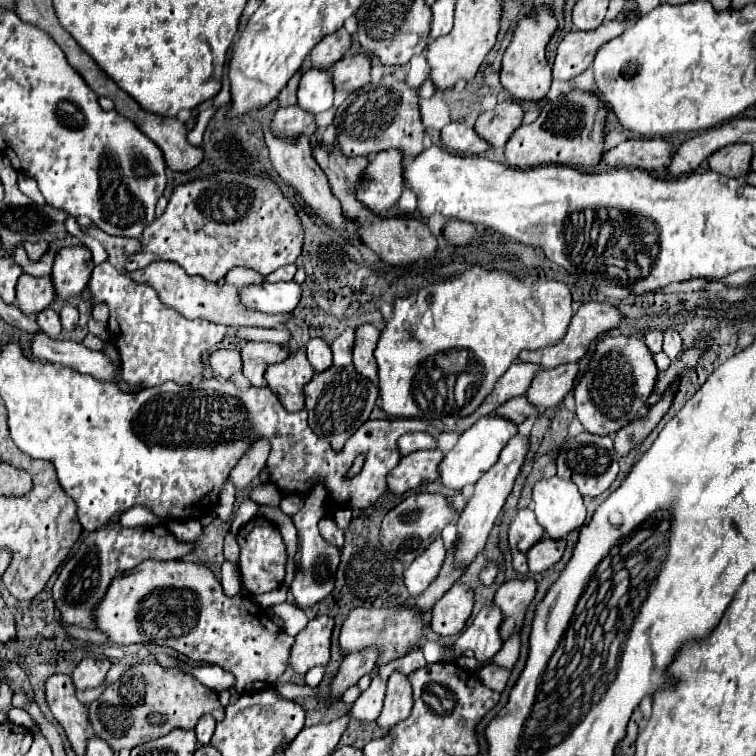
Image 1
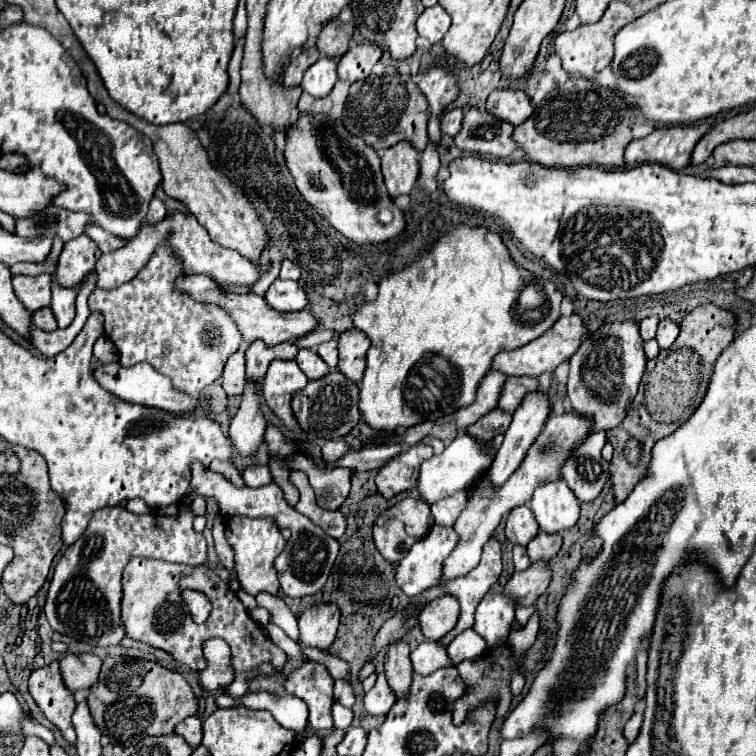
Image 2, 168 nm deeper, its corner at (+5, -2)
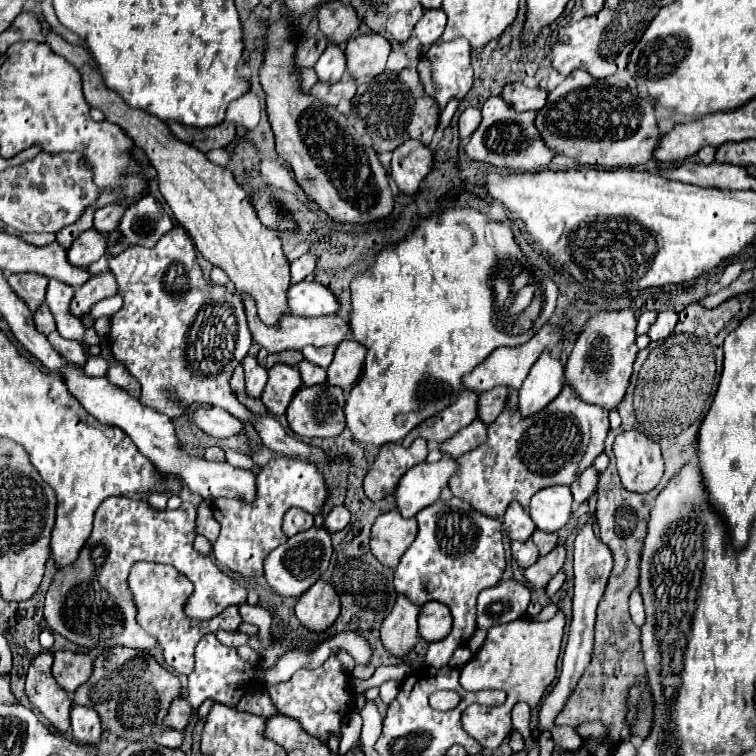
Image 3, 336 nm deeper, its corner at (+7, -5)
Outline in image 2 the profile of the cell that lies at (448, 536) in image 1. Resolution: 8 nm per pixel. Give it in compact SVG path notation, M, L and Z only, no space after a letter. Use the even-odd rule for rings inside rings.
M466 490L464 492L456 492L454 496L444 498L442 502L436 502L430 506L434 520L442 526L452 526L456 522L456 518L460 516L460 512L464 510L466 504Z

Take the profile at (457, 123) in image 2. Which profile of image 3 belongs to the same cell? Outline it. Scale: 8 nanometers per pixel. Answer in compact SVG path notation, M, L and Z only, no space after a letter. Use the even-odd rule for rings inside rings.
M468 107L468 109L462 111L462 115L458 119L458 133L460 133L460 143L462 145L470 137L470 131L474 131L474 127L478 127L478 119L482 119L480 117L480 109Z

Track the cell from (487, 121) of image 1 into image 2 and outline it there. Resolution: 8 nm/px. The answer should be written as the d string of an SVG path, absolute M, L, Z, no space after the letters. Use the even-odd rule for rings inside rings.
M500 88L488 96L486 110L492 112L496 118L518 126L524 120L528 120L528 116L532 114L534 108L532 108L532 100L526 92L512 90L512 88Z

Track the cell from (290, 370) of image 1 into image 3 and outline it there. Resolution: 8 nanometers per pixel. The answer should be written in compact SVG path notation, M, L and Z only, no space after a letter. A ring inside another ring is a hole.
M278 363L272 369L268 369L268 383L262 393L262 403L266 405L268 413L284 415L288 403L302 385L304 383L300 371L292 365Z

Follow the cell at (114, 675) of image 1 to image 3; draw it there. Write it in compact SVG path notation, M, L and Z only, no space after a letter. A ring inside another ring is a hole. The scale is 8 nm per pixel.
M72 707L72 735L80 745L96 745L100 741L100 719L98 713L90 707Z

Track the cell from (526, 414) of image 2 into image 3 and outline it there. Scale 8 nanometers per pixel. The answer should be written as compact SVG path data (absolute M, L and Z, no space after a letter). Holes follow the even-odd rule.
M542 353L542 359L534 363L526 381L518 391L518 411L522 417L540 413L562 391L564 369L556 353Z

